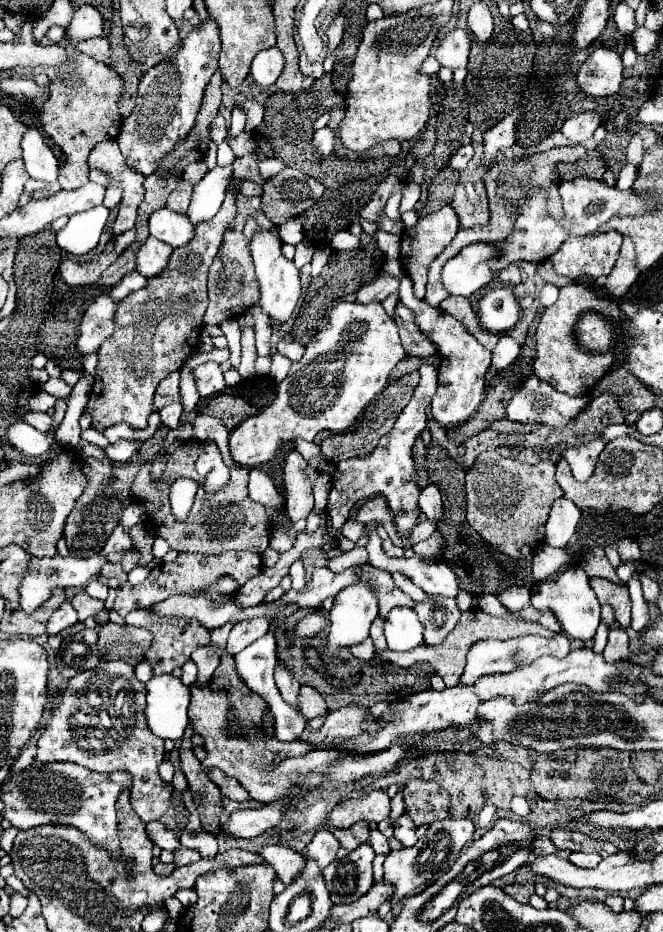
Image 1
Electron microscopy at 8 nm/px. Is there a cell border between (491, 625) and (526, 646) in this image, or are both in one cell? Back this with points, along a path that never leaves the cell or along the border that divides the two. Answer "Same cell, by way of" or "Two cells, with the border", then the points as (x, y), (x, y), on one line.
Two cells, with the border (463, 672), (465, 655), (467, 655), (467, 651), (472, 647), (472, 644), (475, 644), (478, 640), (498, 639), (506, 641), (527, 635), (544, 637)

